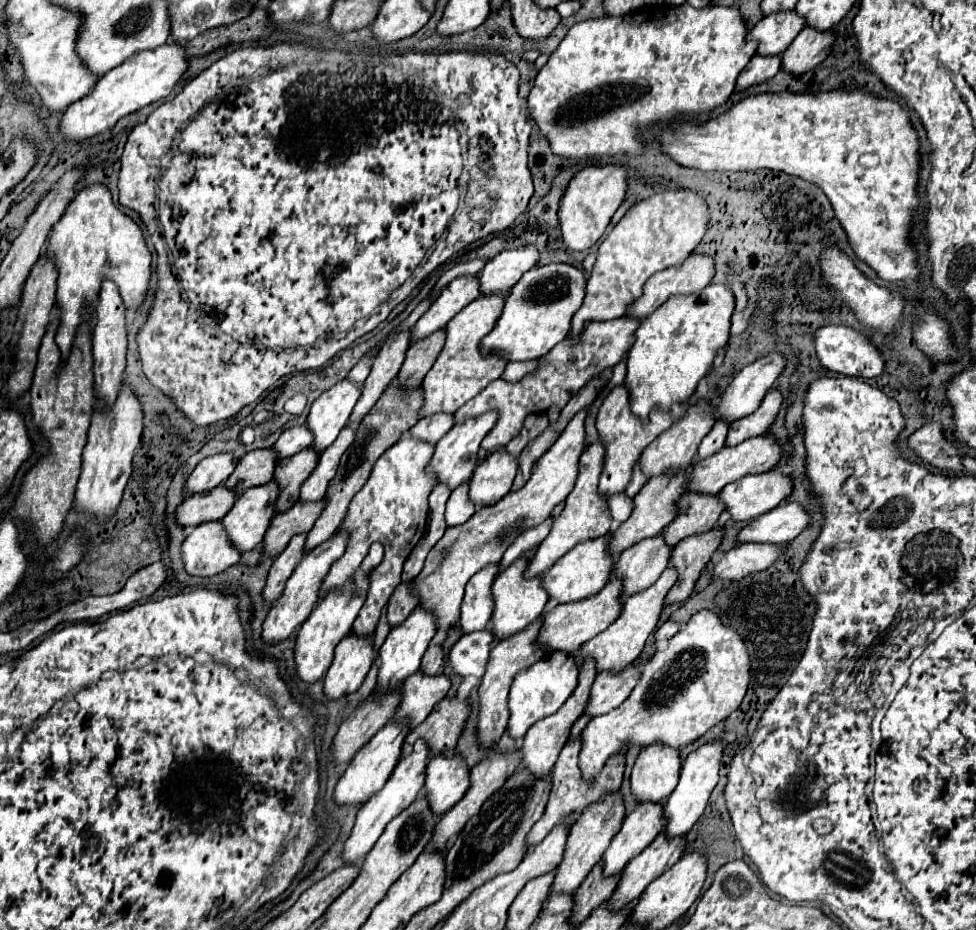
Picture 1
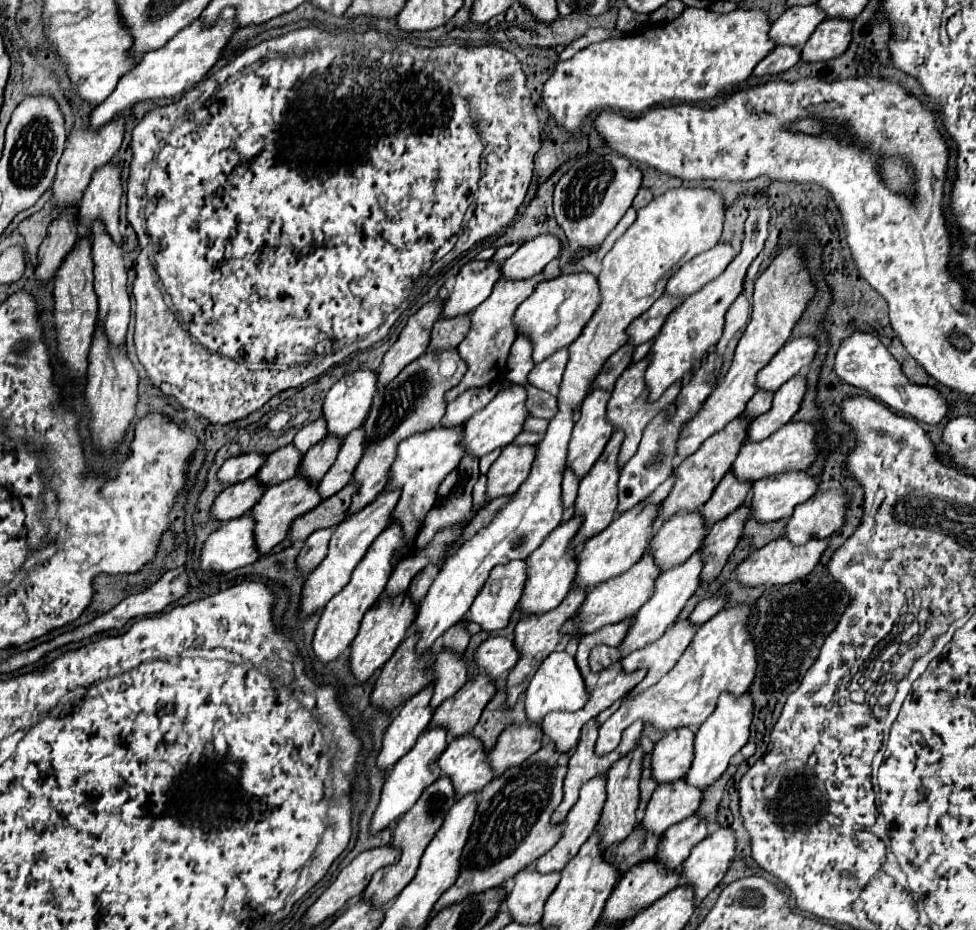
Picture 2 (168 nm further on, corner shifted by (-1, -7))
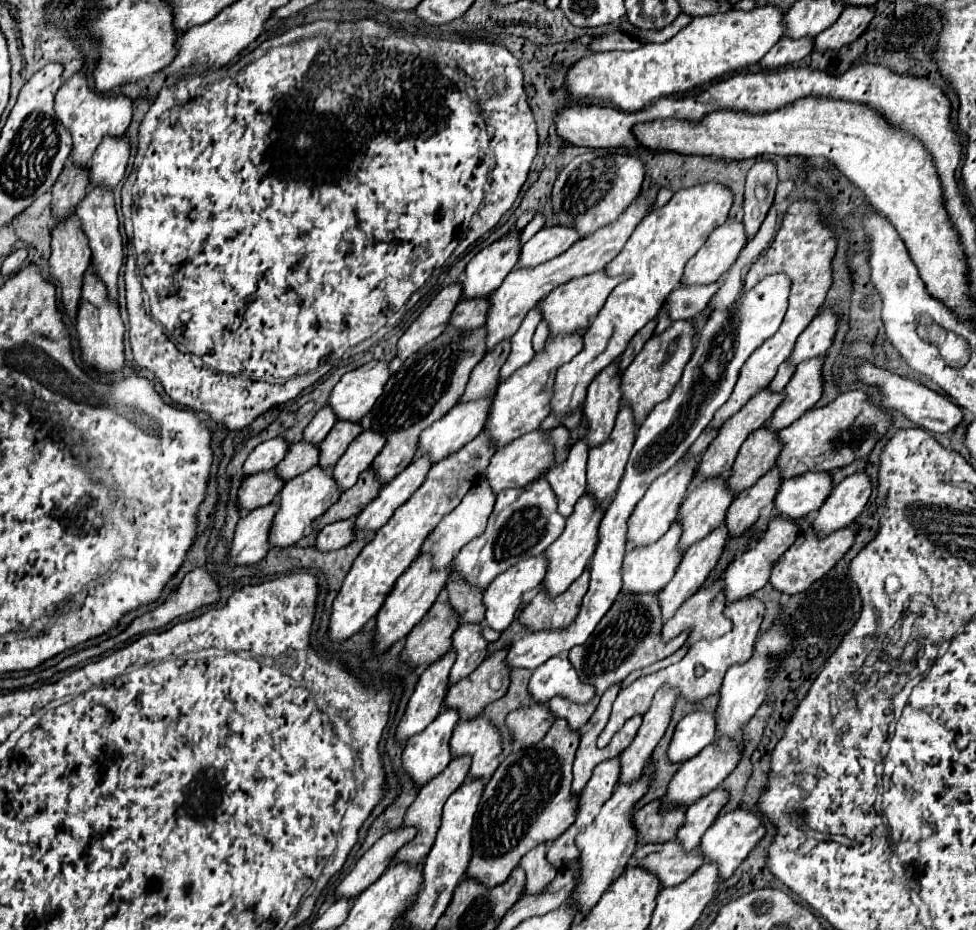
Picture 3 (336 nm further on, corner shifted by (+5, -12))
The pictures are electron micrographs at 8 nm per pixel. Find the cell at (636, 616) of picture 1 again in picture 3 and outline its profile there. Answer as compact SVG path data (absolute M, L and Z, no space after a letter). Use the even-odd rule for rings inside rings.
M721 524L717 530L709 532L703 540L695 542L693 546L689 546L689 548L685 550L685 556L683 556L683 562L681 562L677 574L675 574L675 576L671 578L671 582L659 592L661 612L663 612L663 620L665 620L665 622L667 622L667 620L669 620L669 618L681 608L681 604L683 604L691 594L695 594L695 592L701 588L701 584L707 580L709 572L715 568L717 560L719 560L721 554L723 554L723 548L725 548L727 536L729 536L729 530L727 530L725 524Z

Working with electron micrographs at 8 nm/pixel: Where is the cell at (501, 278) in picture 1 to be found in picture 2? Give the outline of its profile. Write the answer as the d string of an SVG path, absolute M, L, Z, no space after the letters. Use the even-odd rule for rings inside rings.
M539 235L523 243L507 261L501 263L501 279L527 279L543 271L561 253L561 241L551 235Z

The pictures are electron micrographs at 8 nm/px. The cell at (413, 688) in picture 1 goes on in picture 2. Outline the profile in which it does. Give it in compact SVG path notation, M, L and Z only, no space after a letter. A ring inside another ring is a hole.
M439 653L433 667L433 697L431 697L431 707L437 709L445 699L453 697L467 681L467 663L463 657L457 657L453 653Z

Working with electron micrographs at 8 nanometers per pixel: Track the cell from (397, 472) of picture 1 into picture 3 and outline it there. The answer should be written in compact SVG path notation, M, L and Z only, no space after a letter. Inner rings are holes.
M491 398L475 402L459 402L441 420L433 422L421 432L417 454L427 454L431 462L439 462L473 440L487 422L487 406Z

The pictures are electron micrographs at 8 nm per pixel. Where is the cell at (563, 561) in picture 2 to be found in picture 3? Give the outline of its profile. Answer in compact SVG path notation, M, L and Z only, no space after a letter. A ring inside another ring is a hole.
M583 494L575 504L575 512L567 518L567 526L563 534L545 552L549 568L543 586L547 594L551 596L563 594L571 586L571 582L575 582L581 576L581 572L591 560L591 554L595 552L595 542L599 542L599 518L603 518L603 510L595 510L595 502L591 502L591 494Z

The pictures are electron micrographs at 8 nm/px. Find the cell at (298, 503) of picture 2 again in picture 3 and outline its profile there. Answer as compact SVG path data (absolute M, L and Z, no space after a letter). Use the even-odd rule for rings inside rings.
M315 466L315 468L295 476L293 480L285 482L285 486L283 486L283 490L279 494L281 508L275 514L273 528L271 528L271 538L269 538L271 544L277 546L277 548L297 544L301 538L307 536L307 532L313 530L313 522L317 518L321 518L339 500L341 494L343 494L343 490L337 486L331 468L323 470L321 466Z

